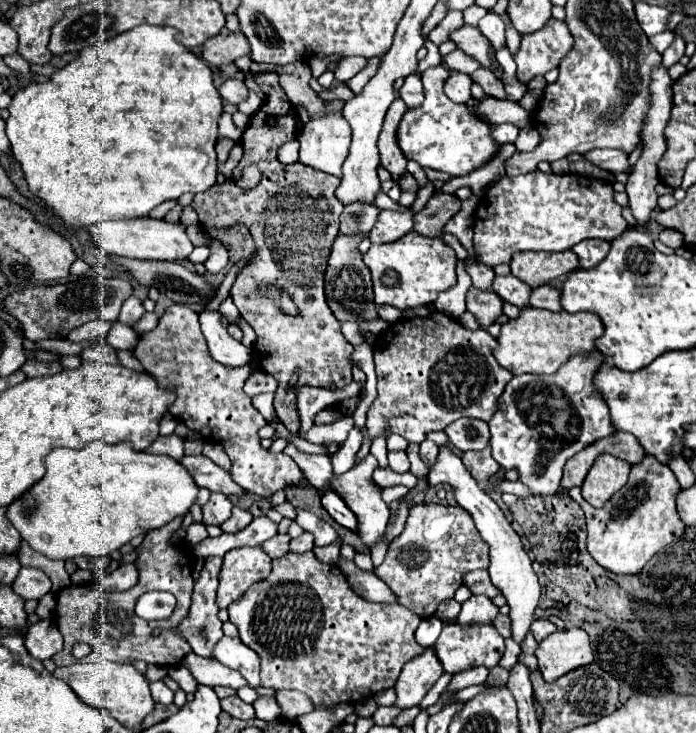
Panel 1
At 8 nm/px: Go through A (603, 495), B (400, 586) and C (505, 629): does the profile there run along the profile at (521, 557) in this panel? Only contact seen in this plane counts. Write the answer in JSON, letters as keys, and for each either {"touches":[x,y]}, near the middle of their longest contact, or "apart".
{"A":"apart","B":{"touches":[478,532]},"C":{"touches":[511,624]}}

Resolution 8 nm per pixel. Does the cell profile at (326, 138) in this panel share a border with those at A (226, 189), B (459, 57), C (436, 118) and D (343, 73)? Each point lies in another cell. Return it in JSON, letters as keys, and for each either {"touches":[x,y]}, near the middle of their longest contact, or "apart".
{"A":{"touches":[318,169]},"B":"apart","C":"apart","D":"apart"}

